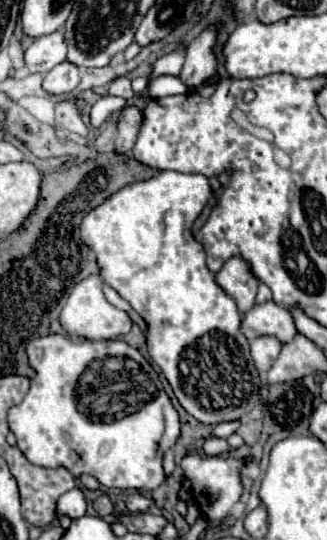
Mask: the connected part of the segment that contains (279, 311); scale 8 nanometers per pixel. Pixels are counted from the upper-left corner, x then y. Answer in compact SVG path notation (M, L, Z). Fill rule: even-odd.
M269 300L261 306L253 306L253 310L243 314L243 334L247 340L273 334L273 338L285 344L297 336L297 328L293 322L293 314Z

